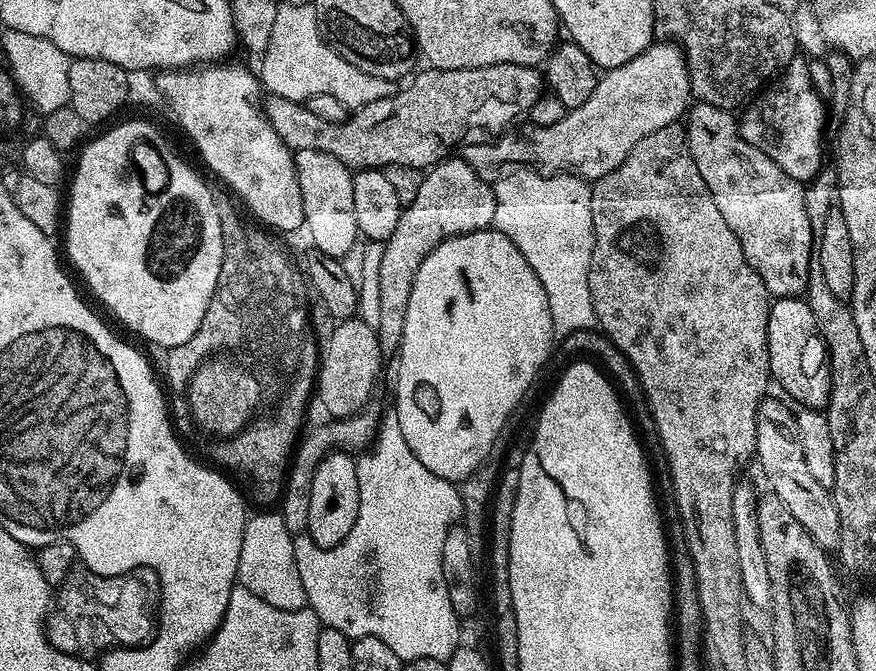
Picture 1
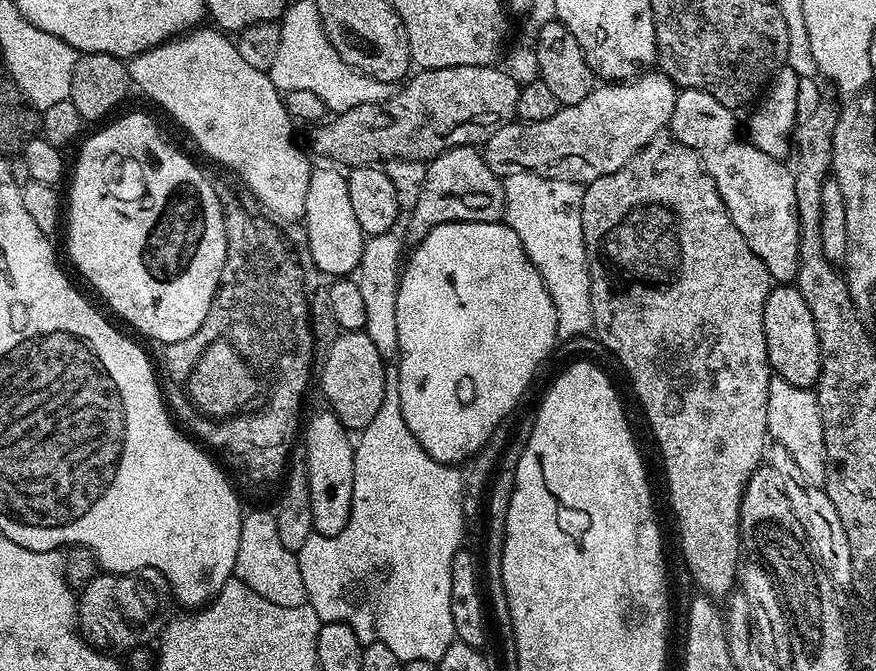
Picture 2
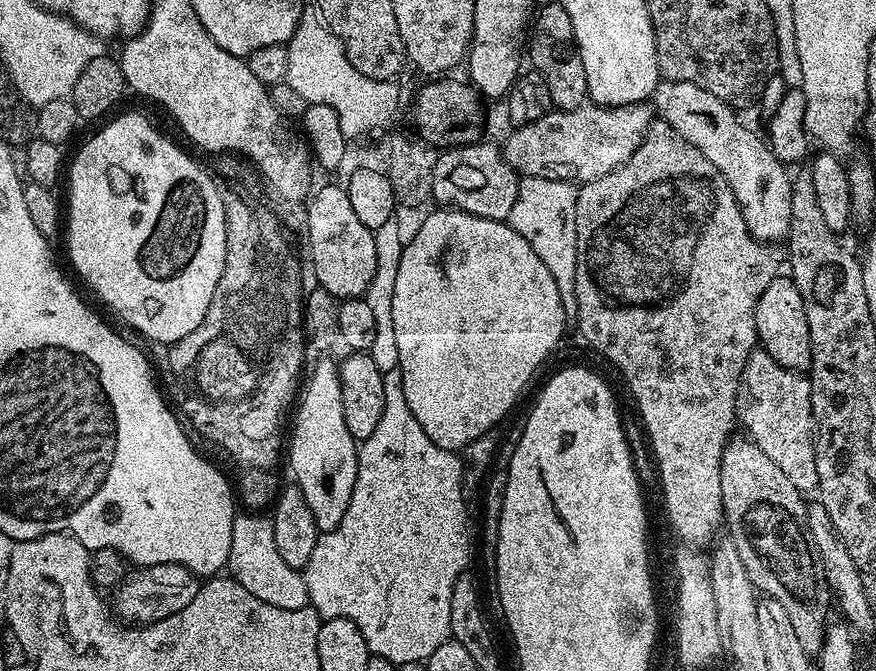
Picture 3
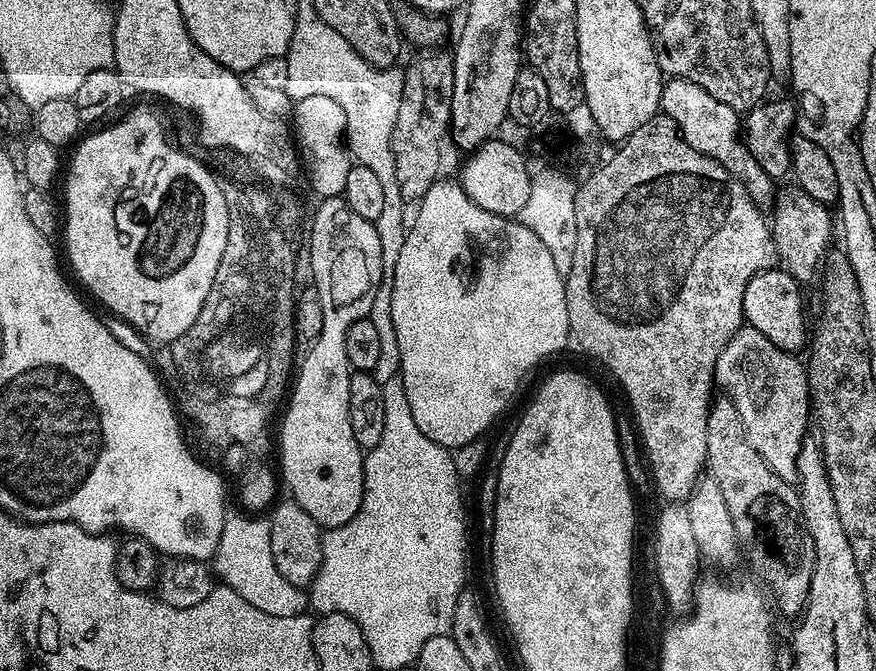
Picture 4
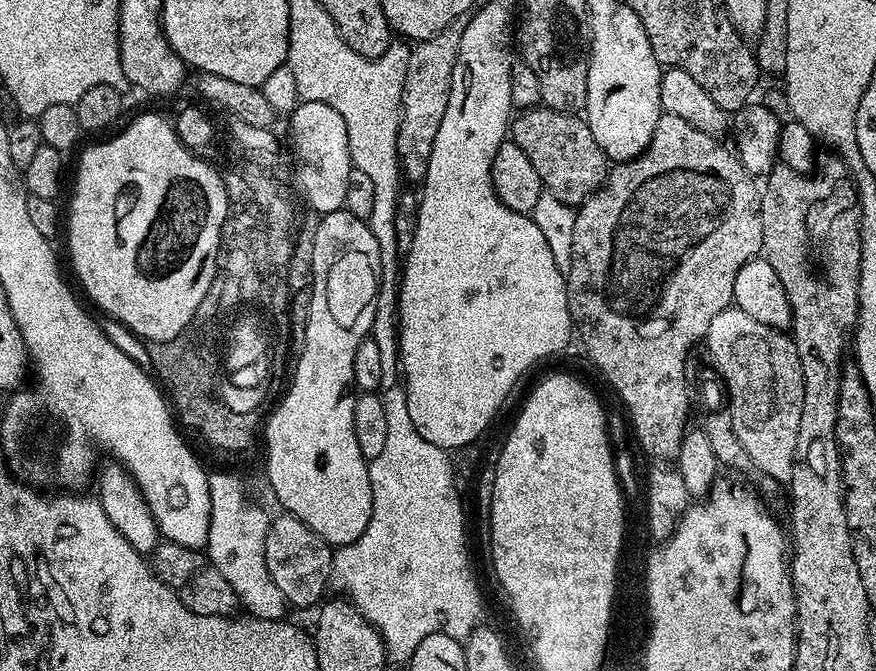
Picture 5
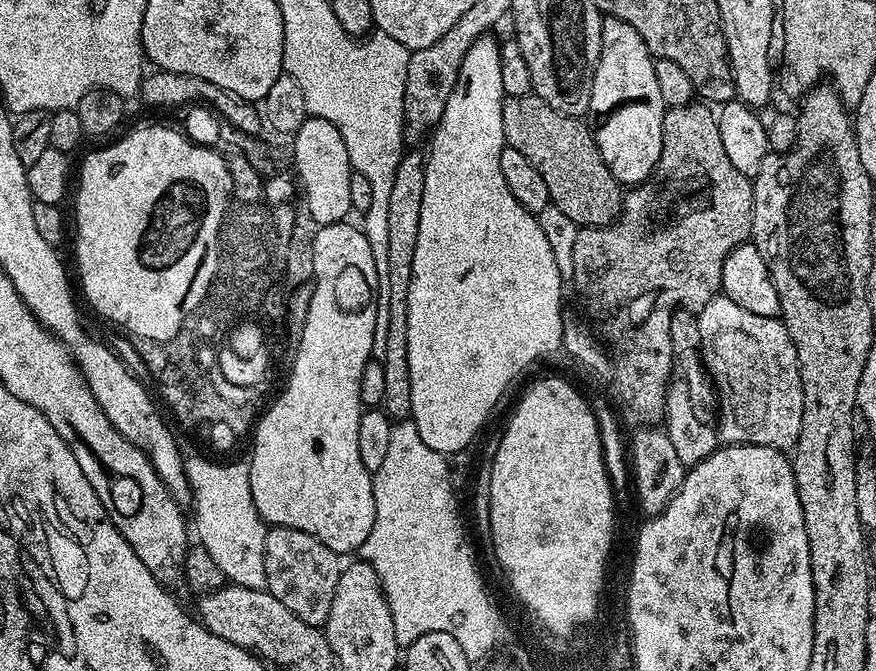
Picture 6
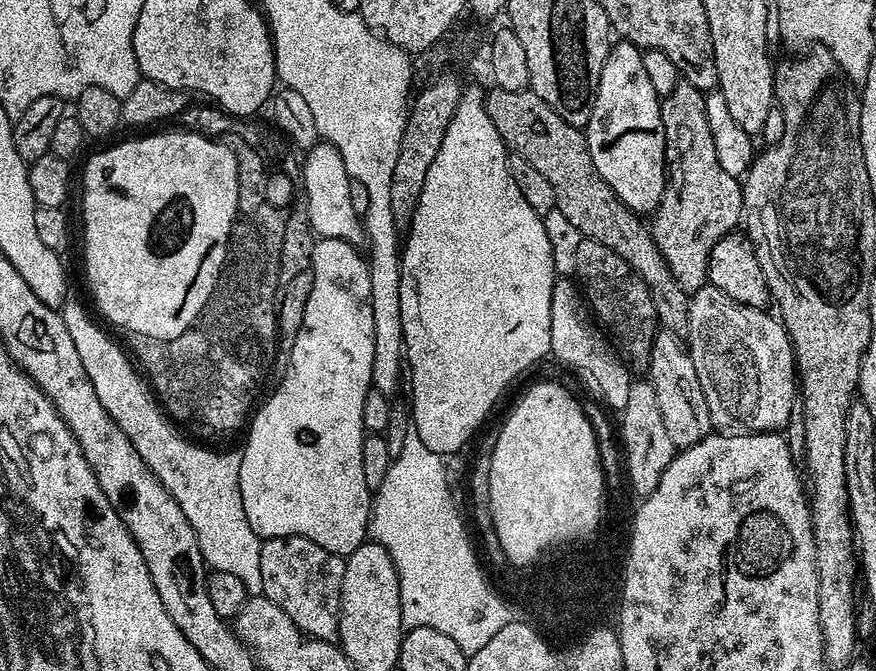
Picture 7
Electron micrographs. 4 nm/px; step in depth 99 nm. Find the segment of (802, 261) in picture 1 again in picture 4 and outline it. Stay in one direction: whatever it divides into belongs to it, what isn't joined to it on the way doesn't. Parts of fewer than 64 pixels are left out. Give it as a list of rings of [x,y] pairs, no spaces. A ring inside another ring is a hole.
[[[675,78],[669,79],[660,92],[660,106],[663,115],[674,118],[682,138],[694,150],[706,154],[711,160],[718,161],[731,176],[737,176],[746,186],[750,198],[754,203],[761,206],[768,206],[774,200],[774,182],[758,166],[754,160],[748,145],[742,139],[742,116],[741,113],[735,112],[726,102],[718,102],[702,86],[694,86],[694,82],[686,82]]]

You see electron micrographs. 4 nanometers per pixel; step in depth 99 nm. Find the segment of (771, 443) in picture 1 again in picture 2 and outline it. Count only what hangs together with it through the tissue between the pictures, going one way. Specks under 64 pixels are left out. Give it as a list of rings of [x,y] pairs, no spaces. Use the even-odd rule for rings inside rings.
[[[773,447],[770,452],[770,466],[782,478],[782,486],[786,498],[790,498],[790,510],[794,510],[794,518],[798,518],[804,531],[804,539],[812,547],[812,553],[820,564],[820,569],[832,579],[837,589],[847,589],[852,582],[852,559],[850,558],[850,541],[846,538],[846,530],[842,530],[842,521],[838,519],[838,510],[834,510],[834,502],[824,493],[823,487],[808,484],[802,478],[802,470],[798,470],[798,462],[786,454],[782,447]]]

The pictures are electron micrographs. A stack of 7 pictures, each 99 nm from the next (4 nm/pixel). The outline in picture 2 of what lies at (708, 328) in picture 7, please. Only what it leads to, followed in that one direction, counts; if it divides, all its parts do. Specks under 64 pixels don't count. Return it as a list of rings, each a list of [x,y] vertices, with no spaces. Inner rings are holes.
[[[773,375],[768,387],[766,402],[766,426],[769,437],[798,462],[802,478],[808,484],[823,485],[826,478],[826,438],[822,438],[822,414],[818,410],[818,398],[810,388],[790,386],[780,376]]]

